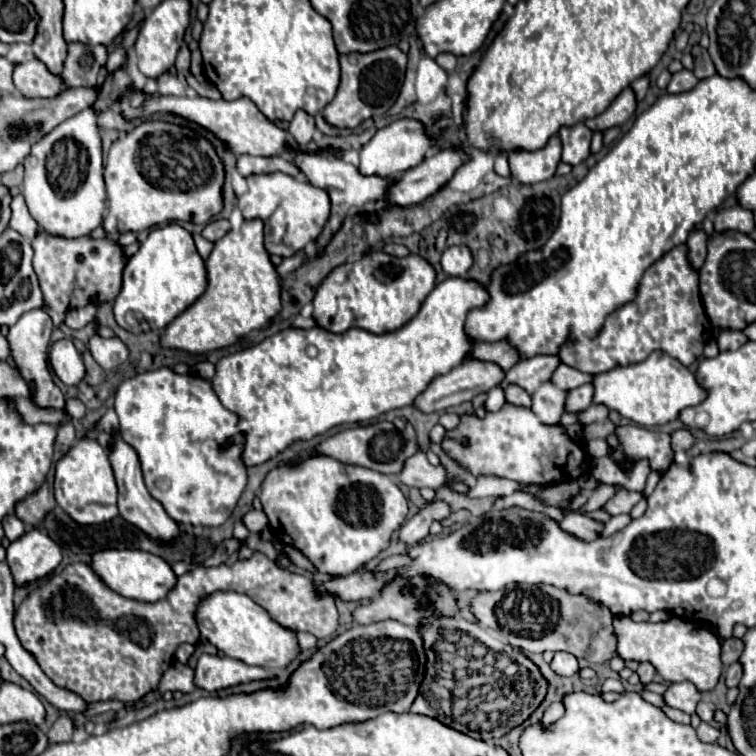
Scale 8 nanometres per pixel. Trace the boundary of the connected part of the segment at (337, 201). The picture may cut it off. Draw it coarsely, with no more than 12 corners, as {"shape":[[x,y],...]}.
{"shape":[[292,147],[302,175],[324,189],[332,215],[318,255],[350,209],[380,201],[390,177],[362,175],[340,157]]}

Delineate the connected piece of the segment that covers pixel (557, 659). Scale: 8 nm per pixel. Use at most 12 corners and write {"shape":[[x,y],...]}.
{"shape":[[554,653],[550,667],[556,675],[578,673],[578,661],[570,653]]}

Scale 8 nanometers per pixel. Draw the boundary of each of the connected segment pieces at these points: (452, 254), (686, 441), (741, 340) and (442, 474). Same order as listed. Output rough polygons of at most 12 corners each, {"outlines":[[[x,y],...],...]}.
{"outlines":[[[448,247],[440,263],[446,275],[464,277],[472,267],[470,247]],[[688,429],[672,433],[672,449],[688,451],[694,437]],[[722,331],[720,351],[734,351],[748,339],[742,331]],[[422,449],[404,463],[398,477],[408,487],[438,489],[442,465],[432,467]]]}

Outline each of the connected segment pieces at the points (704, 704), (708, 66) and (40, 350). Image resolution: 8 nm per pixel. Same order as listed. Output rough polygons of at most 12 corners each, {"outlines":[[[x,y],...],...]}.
{"outlines":[[[700,701],[696,713],[710,723],[714,719],[716,705]],[[692,47],[694,75],[698,79],[716,73],[708,49]],[[28,311],[6,339],[14,367],[42,409],[66,409],[48,367],[54,325]]]}

